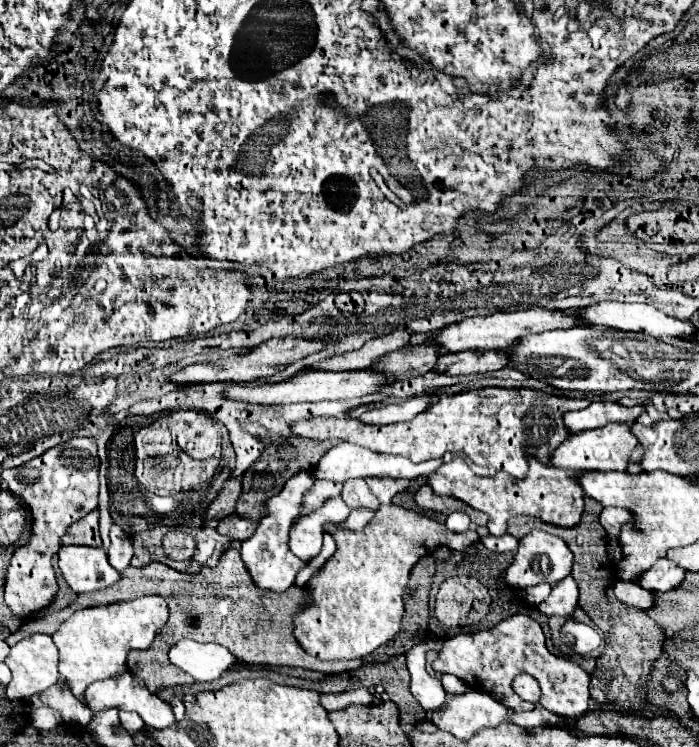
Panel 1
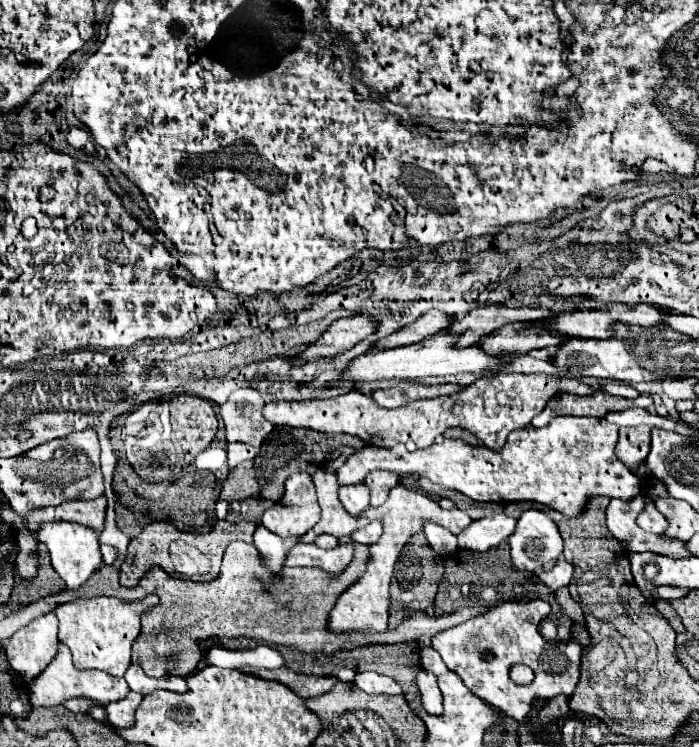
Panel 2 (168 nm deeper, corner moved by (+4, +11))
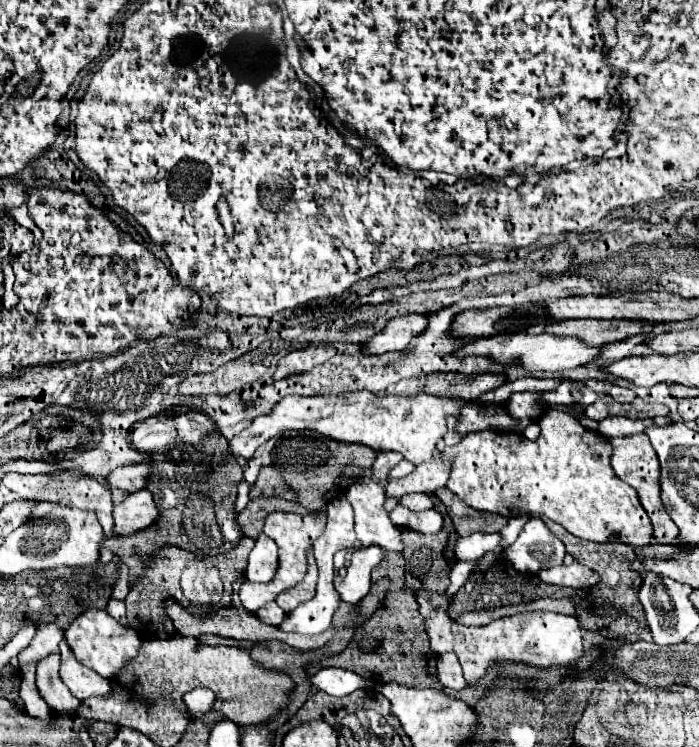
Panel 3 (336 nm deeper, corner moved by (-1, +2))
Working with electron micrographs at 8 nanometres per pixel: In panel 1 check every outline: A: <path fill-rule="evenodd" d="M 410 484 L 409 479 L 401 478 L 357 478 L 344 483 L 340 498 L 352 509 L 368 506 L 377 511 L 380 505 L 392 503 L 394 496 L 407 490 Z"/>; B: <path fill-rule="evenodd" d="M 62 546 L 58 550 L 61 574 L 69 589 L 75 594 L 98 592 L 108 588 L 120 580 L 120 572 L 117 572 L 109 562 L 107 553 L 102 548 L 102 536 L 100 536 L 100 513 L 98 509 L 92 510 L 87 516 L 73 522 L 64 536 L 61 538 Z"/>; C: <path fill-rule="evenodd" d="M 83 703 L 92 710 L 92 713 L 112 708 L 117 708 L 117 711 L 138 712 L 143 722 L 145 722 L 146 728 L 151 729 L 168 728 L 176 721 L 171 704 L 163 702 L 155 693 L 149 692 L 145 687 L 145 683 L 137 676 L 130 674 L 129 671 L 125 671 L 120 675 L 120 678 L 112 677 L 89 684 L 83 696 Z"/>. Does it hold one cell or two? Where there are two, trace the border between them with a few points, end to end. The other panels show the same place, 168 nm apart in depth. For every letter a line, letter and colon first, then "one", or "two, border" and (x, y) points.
A: two, border (366, 479), (366, 484), (380, 504)
B: two, border (62, 545), (79, 544), (101, 547)
C: one

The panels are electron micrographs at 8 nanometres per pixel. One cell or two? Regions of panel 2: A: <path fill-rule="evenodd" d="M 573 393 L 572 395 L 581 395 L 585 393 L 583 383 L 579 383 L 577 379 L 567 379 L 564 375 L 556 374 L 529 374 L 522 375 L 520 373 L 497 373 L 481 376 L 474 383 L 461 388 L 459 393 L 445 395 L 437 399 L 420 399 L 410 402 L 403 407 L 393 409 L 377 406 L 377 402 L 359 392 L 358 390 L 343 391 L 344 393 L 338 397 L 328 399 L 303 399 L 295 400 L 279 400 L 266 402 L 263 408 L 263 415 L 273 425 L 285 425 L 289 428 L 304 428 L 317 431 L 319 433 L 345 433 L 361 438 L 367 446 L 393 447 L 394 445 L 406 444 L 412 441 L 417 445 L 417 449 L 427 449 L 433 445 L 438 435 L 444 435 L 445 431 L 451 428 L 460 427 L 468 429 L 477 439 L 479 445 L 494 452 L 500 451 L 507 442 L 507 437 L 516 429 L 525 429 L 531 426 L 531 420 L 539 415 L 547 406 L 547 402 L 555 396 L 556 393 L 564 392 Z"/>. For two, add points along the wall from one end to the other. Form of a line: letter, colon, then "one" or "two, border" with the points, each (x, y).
A: one

